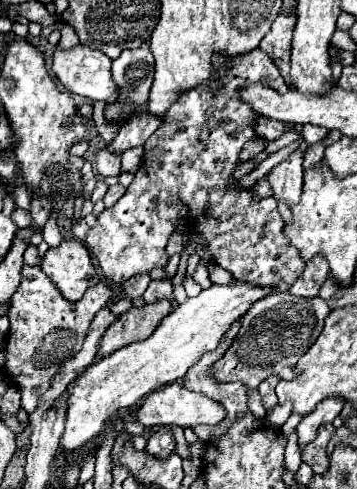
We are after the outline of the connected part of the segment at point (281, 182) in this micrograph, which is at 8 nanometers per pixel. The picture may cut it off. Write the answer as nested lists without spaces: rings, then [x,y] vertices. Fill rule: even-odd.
[[[294,151],[290,153],[288,159],[284,159],[282,163],[278,163],[276,167],[272,167],[268,181],[272,185],[274,197],[282,197],[288,205],[294,205],[300,201],[300,193],[302,193],[302,151]]]

